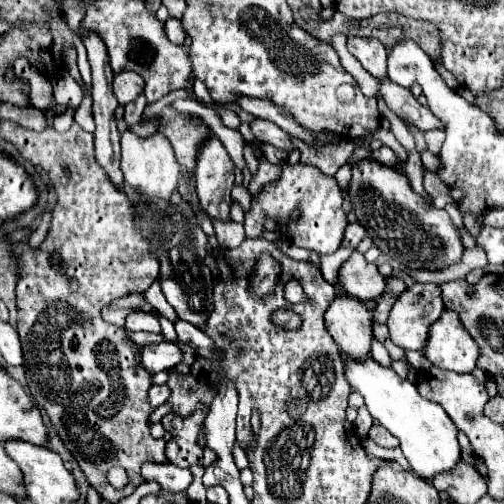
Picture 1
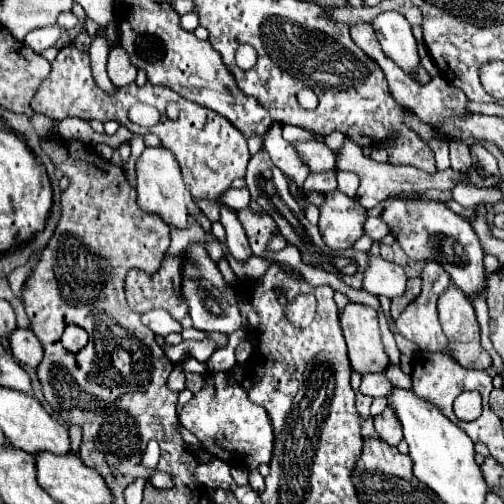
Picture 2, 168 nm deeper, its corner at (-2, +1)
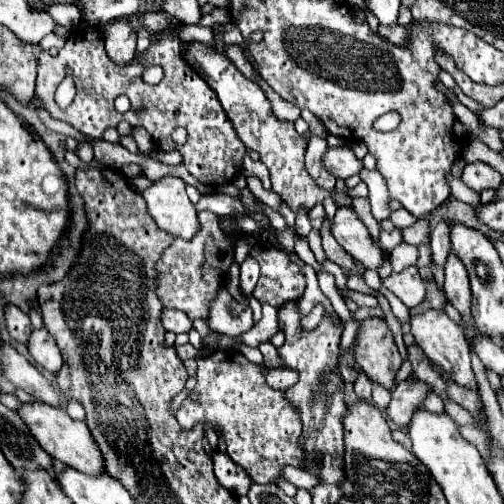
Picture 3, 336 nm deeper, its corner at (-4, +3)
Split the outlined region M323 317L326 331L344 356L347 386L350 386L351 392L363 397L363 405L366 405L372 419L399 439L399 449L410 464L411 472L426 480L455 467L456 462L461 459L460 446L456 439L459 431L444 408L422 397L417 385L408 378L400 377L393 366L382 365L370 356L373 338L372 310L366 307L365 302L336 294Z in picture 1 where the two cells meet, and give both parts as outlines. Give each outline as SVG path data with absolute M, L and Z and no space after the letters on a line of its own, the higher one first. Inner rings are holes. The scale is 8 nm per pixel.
M336 294L323 317L326 331L344 357L364 359L370 356L373 338L372 310L366 307L365 302Z
M345 356L343 366L351 392L359 393L372 419L399 439L399 449L410 464L411 472L426 480L456 466L461 459L456 439L459 431L444 408L422 397L417 385L400 377L393 366L382 365L372 356L364 359Z

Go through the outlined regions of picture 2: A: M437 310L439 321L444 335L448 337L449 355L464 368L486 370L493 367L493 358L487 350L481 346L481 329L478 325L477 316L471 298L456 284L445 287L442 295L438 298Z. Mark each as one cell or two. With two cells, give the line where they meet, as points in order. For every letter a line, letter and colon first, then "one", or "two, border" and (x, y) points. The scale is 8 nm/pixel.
A: one

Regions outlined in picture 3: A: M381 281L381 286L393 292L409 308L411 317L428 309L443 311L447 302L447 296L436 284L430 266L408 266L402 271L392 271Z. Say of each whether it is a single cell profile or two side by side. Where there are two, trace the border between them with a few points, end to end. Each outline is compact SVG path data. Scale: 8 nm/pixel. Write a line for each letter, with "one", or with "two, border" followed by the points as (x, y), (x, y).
A: two, border (419, 268), (419, 276), (424, 284), (424, 298), (415, 306), (409, 308)

